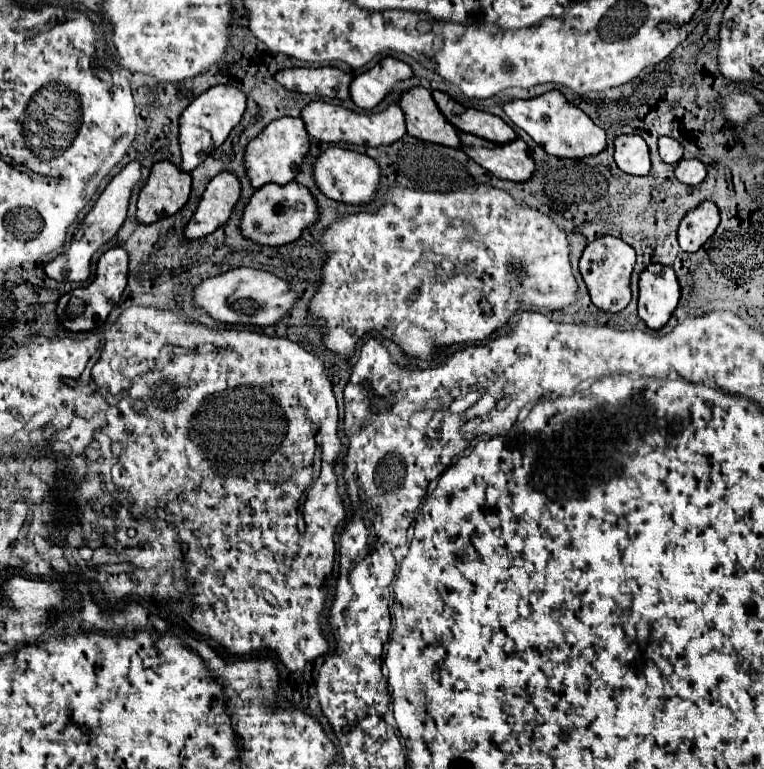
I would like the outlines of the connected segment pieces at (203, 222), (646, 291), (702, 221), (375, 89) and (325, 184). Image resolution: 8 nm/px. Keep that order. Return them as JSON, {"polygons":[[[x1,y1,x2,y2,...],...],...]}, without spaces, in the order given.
{"polygons":[[[223,172,215,176,209,182,193,218,185,226,185,232,183,232,185,238,199,240,215,232,221,224,225,224,227,218,231,216,233,206,239,200,239,190,241,188,239,188,239,180,235,174]],[[653,264,639,278,639,318,653,330,667,324,679,302,679,282,669,266]],[[701,202,679,224,679,246,685,252,699,250,719,226,719,210,713,202]],[[385,56,381,62,377,62,371,70,357,74,349,86,349,96,359,108,375,108,397,82,407,80,413,76,413,70,391,56]],[[331,146,325,152,321,152,321,156,315,160,313,178,315,178,315,184,319,186,319,190,327,198,347,202,347,204,365,204,365,202,373,200,373,194,377,190,379,166,367,154,359,154,355,150,347,150,347,148,339,148,339,146]]]}

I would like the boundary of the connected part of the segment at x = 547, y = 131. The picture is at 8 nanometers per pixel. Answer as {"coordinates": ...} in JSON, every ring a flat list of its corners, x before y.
{"coordinates":[[549,90,541,96,529,98,529,100,511,100,503,106,503,112,511,118,511,122,515,126,525,130,539,146,545,148,545,152,549,152,553,156,583,158,583,156,595,156,601,150,605,150,603,128,599,128,577,106,569,104,559,90]]}

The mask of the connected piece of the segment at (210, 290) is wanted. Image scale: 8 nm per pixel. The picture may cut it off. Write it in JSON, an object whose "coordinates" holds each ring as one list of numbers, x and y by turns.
{"coordinates":[[255,268,229,270,225,274,207,278,193,290,193,304,221,324,271,326,285,316,295,300,297,294,289,288,289,282,283,282,277,276]]}

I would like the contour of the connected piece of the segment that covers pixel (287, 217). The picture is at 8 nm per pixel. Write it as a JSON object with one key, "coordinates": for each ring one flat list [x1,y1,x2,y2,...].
{"coordinates":[[289,182,285,186,279,184,265,184,263,188,255,190,253,196,249,198,241,222,239,222,239,230,243,234,243,238,255,242,255,244,263,244,263,246,283,246,289,242,295,242,301,232,313,224,317,220,317,204,311,196,311,192,297,184,297,182]]}

